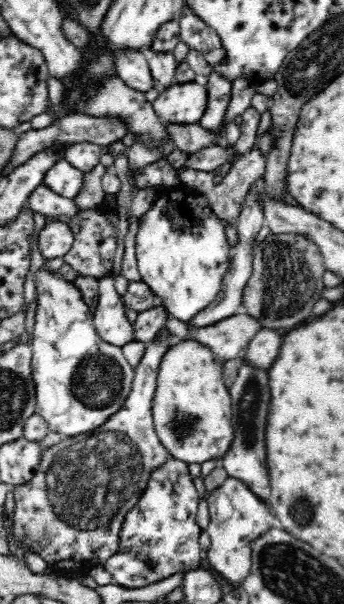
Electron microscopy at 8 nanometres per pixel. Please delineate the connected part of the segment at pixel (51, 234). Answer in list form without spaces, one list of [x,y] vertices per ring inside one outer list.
[[[54,220],[46,223],[38,235],[38,250],[44,259],[60,258],[72,244],[73,236],[69,226]]]

